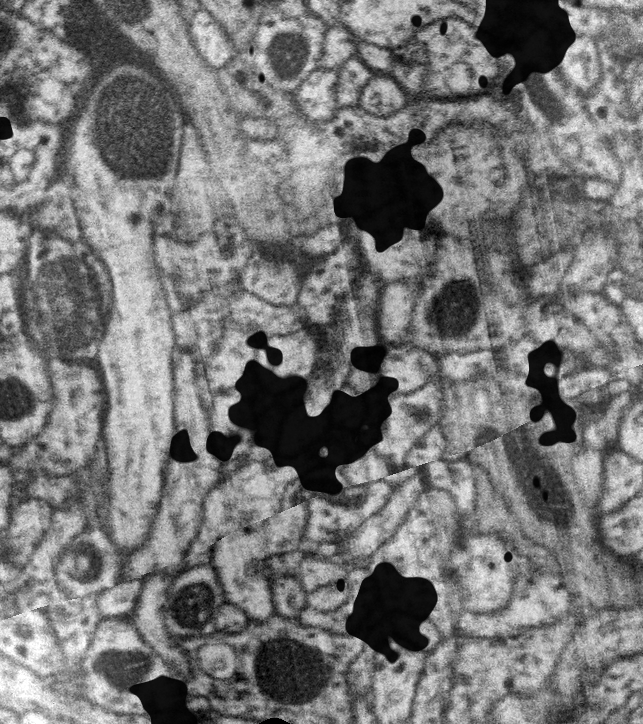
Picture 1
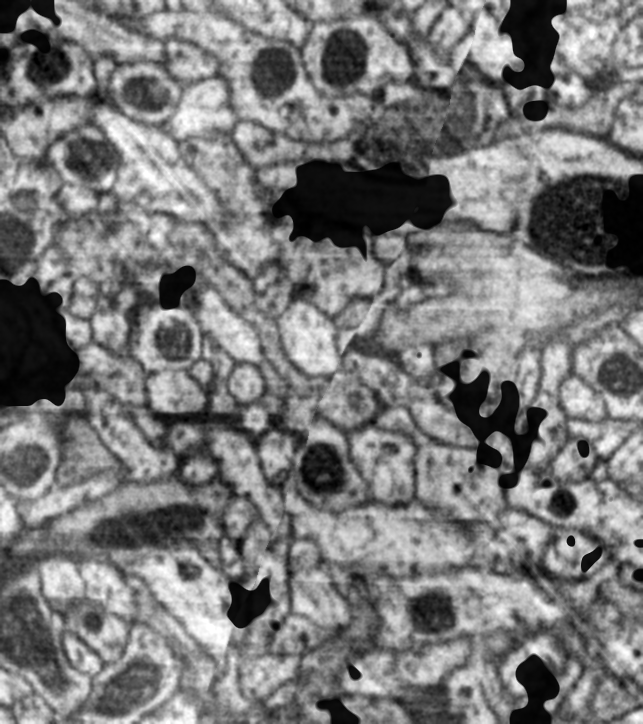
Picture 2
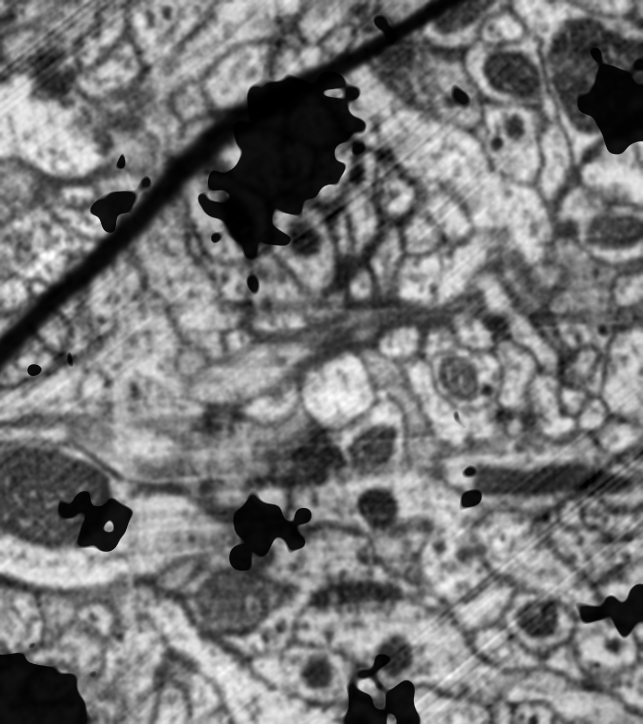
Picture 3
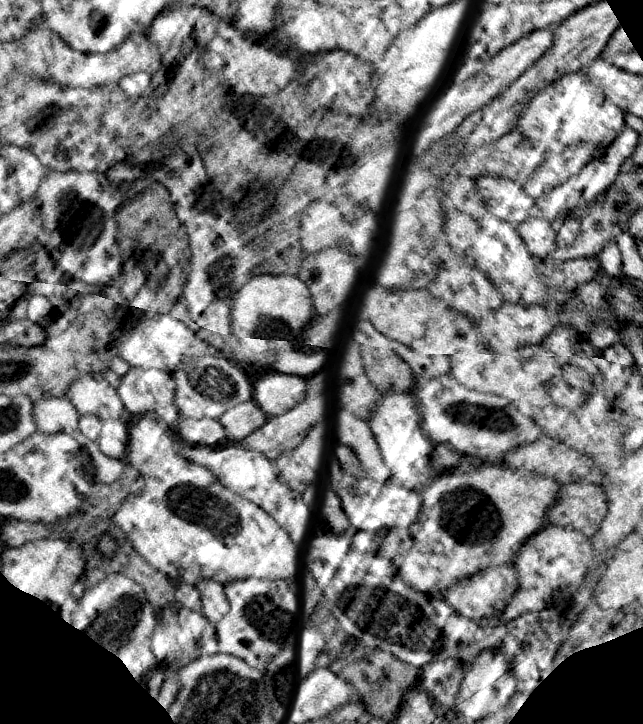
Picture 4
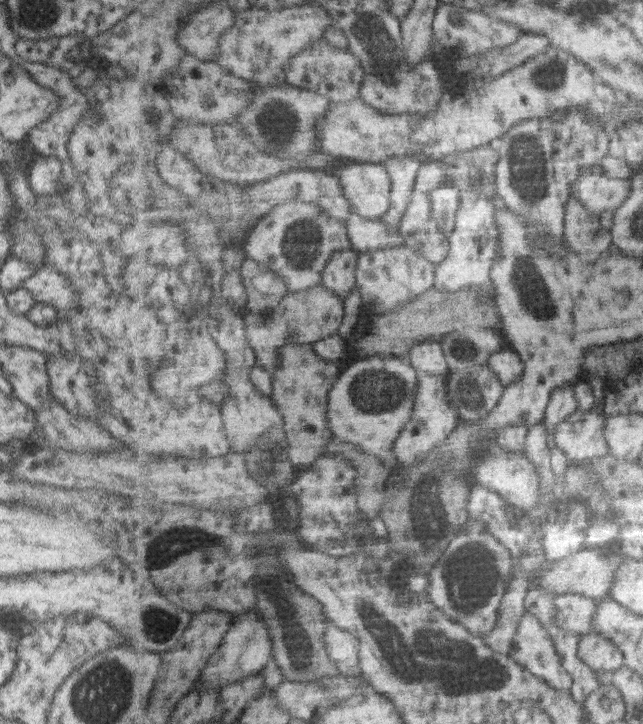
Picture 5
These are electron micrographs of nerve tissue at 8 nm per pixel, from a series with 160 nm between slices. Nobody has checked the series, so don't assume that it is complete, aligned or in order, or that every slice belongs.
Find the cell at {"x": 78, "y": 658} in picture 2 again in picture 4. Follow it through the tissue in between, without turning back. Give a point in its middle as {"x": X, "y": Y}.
{"x": 322, "y": 692}

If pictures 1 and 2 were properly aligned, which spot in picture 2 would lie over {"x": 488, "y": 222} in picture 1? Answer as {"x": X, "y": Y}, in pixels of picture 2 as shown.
{"x": 410, "y": 540}

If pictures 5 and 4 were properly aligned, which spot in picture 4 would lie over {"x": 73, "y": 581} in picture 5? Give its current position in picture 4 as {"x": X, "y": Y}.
{"x": 435, "y": 22}

